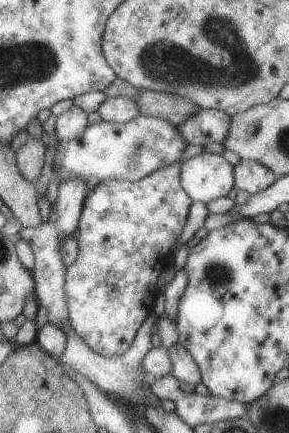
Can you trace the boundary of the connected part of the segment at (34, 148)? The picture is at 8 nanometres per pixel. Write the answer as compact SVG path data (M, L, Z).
M27 137L27 143L23 143L17 153L16 166L19 175L29 183L36 183L40 175L43 159L45 159L45 141Z

